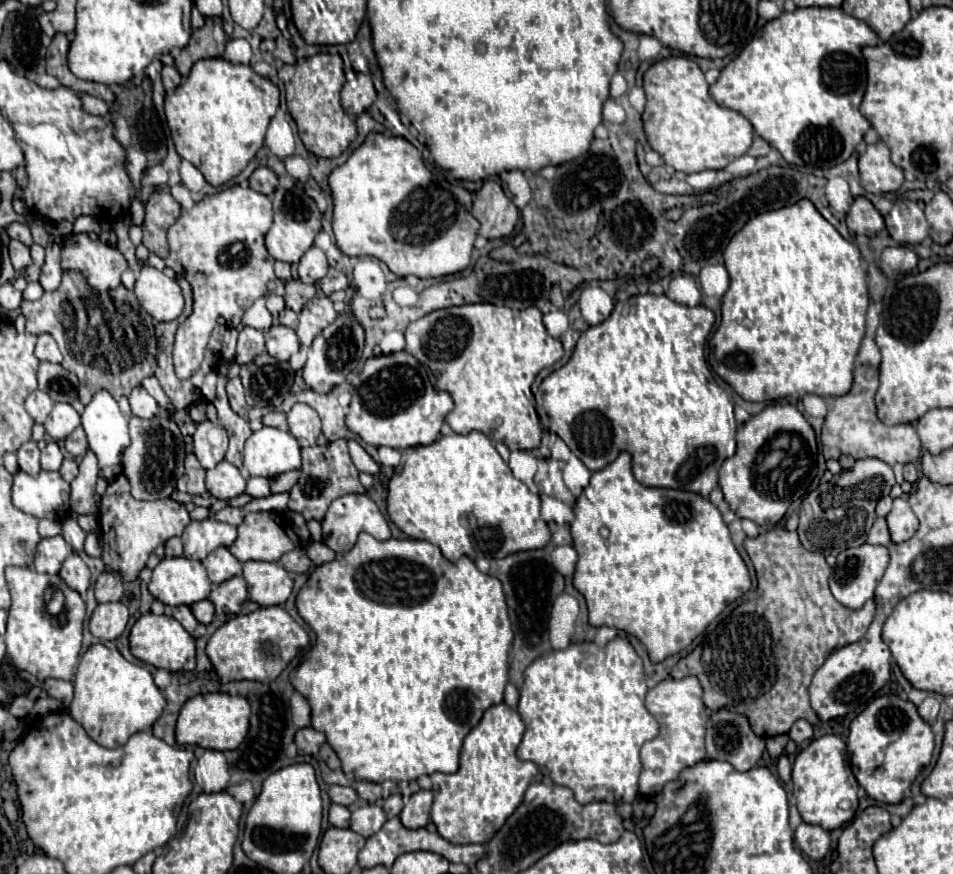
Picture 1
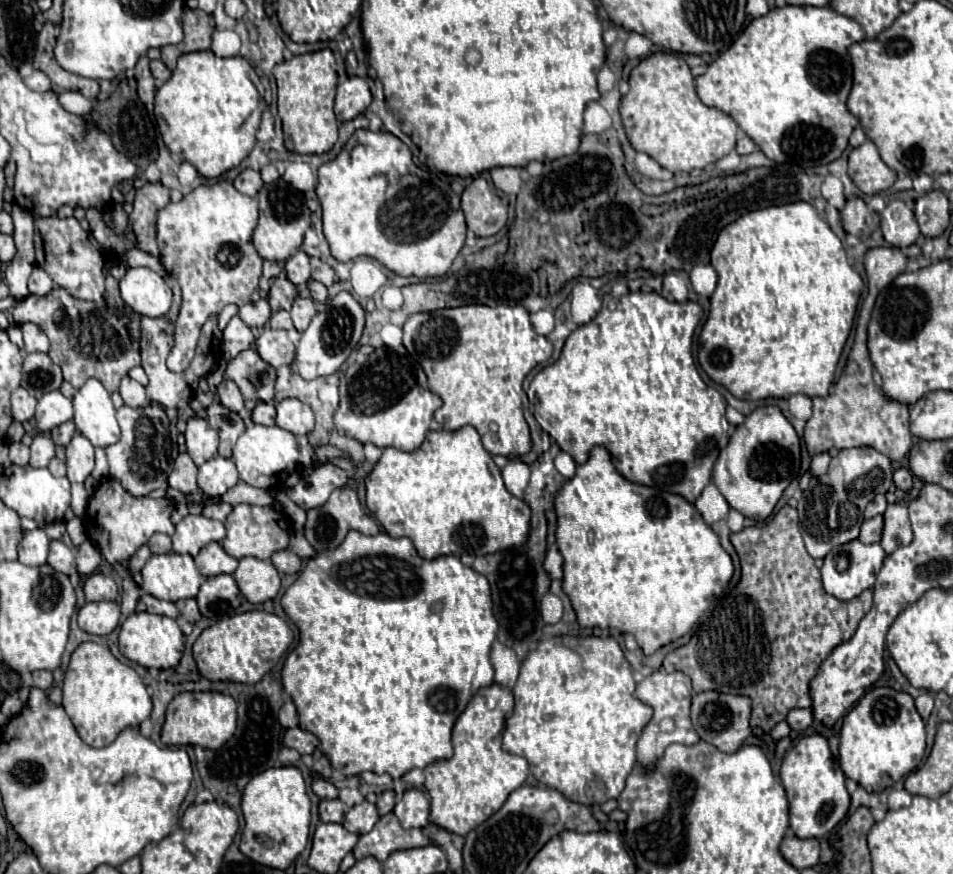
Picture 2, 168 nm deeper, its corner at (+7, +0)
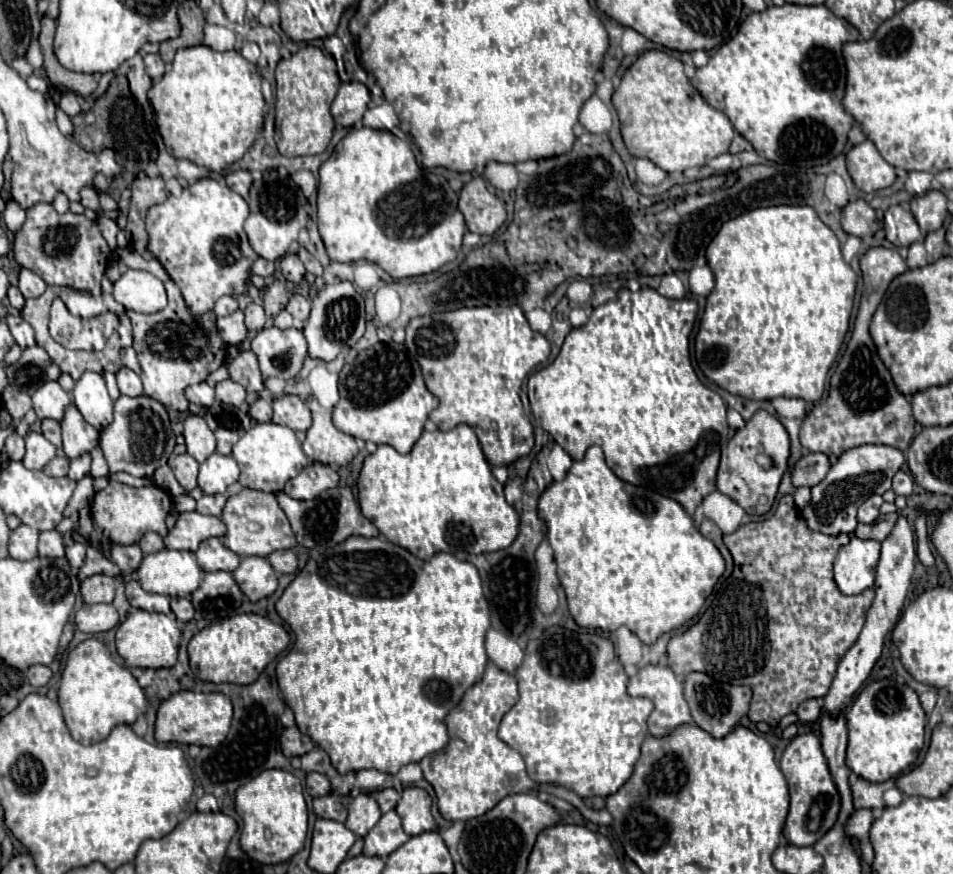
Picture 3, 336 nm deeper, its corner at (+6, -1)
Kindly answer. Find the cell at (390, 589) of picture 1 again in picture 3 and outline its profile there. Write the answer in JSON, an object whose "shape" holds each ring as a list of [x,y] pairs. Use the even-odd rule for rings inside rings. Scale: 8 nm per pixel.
{"shape":[[[350,537],[334,545],[318,559],[308,559],[306,567],[296,575],[296,579],[284,589],[282,597],[276,601],[276,613],[290,625],[296,635],[294,647],[276,665],[278,687],[284,695],[286,705],[294,711],[298,729],[304,735],[310,735],[310,739],[314,739],[314,743],[330,755],[332,765],[342,775],[360,769],[378,769],[382,773],[394,775],[402,765],[416,763],[422,757],[444,749],[448,743],[444,717],[458,705],[464,691],[482,679],[488,663],[484,637],[490,629],[490,611],[488,601],[482,593],[482,581],[478,569],[470,561],[460,561],[452,553],[436,553],[430,561],[420,561],[410,551],[390,541],[382,541],[380,537]]]}

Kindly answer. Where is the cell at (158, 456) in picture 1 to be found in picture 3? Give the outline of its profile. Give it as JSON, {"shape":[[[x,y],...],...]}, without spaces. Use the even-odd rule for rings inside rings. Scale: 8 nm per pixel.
{"shape":[[[120,395],[114,401],[114,421],[110,423],[110,427],[100,431],[100,447],[108,461],[110,473],[126,471],[134,477],[152,475],[160,467],[160,463],[166,461],[164,453],[174,451],[174,445],[176,435],[170,429],[166,407],[156,399],[150,399],[148,395],[138,397]]]}

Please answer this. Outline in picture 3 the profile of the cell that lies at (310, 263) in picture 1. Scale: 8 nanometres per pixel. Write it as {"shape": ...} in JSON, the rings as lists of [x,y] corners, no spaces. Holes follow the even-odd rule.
{"shape":[[[290,253],[280,259],[280,271],[282,271],[284,279],[292,281],[294,285],[298,285],[304,279],[304,273],[306,273],[306,269],[304,269],[302,261],[298,259],[298,255],[290,255]]]}

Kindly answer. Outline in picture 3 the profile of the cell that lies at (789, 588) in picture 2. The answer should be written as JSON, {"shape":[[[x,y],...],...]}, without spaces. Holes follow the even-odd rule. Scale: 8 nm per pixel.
{"shape":[[[784,495],[778,501],[770,519],[740,525],[734,533],[724,535],[724,543],[734,559],[732,575],[716,593],[706,613],[684,633],[672,635],[668,641],[668,663],[678,679],[686,673],[702,671],[722,683],[750,685],[752,721],[764,721],[772,727],[776,727],[784,715],[794,713],[802,701],[824,697],[836,675],[838,663],[856,643],[866,611],[874,599],[872,589],[866,589],[860,595],[842,595],[834,583],[834,555],[848,541],[850,537],[845,533],[830,536],[810,531],[802,513],[796,509],[792,495]]]}

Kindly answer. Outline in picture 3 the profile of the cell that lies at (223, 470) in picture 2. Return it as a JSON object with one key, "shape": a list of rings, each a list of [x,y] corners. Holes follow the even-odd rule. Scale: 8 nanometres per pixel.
{"shape":[[[212,453],[202,465],[198,473],[198,487],[212,495],[212,493],[224,493],[228,485],[236,483],[240,475],[238,463],[232,455],[220,455]]]}

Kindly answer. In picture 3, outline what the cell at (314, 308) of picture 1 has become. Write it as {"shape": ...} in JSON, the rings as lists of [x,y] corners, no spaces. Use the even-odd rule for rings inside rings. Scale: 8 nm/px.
{"shape":[[[294,293],[294,295],[290,297],[288,305],[286,305],[286,311],[294,317],[296,325],[300,325],[300,323],[304,323],[304,321],[308,319],[308,315],[310,315],[310,299],[306,299],[306,297],[300,295],[300,293]]]}

